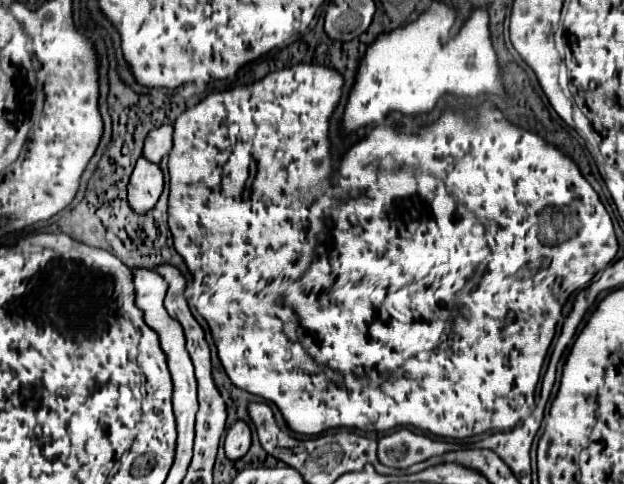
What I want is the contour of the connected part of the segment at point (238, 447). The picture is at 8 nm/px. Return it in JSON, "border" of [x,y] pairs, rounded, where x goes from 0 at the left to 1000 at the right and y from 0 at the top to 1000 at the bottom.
{"border":[[[381,868],[362,895],[359,930],[365,946],[381,950],[401,926],[401,884],[391,868]]]}

